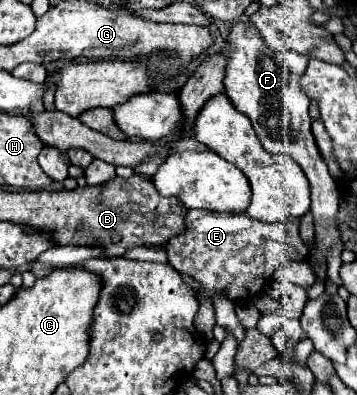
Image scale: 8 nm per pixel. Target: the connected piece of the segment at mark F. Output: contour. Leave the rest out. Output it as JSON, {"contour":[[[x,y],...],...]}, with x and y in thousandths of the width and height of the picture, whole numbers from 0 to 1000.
{"contour":[[[700,56],[655,61],[633,111],[644,157],[633,167],[627,228],[655,268],[706,304],[711,334],[728,349],[745,385],[801,390],[824,400],[852,430],[868,486],[874,486],[874,547],[885,572],[885,628],[874,633],[863,663],[874,678],[913,668],[919,638],[936,618],[952,613],[952,587],[941,567],[941,542],[952,527],[952,486],[936,451],[919,435],[919,420],[891,380],[880,339],[868,329],[868,248],[835,218],[835,203],[857,182],[863,147],[835,132],[773,132],[739,111],[723,91],[723,76]]]}

